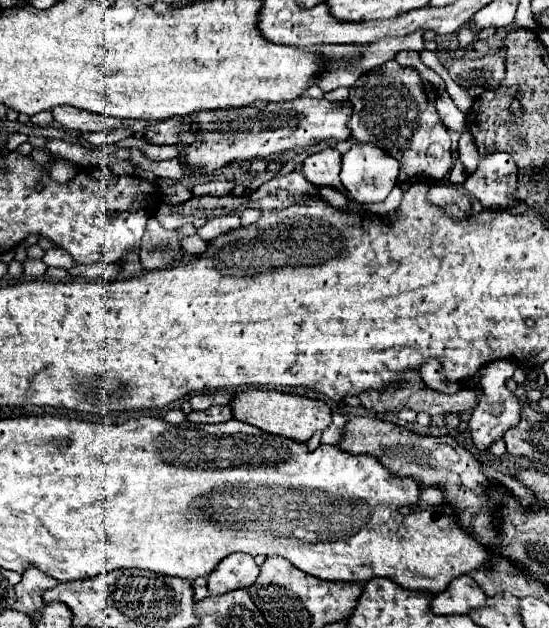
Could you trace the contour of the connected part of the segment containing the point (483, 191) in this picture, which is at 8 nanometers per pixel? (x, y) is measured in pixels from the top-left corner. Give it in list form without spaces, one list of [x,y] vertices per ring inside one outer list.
[[[496,152],[478,156],[480,166],[478,170],[468,176],[464,188],[476,196],[484,210],[488,208],[508,208],[518,204],[512,192],[518,186],[516,178],[516,164],[510,154]]]

